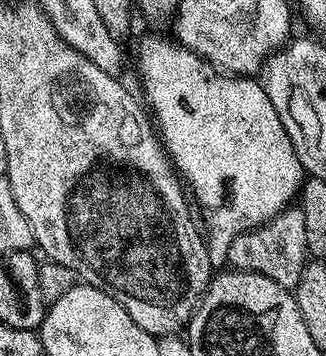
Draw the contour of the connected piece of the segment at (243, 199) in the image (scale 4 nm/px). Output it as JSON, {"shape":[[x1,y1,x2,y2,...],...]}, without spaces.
{"shape":[[143,37,137,48,137,72,145,91,143,100,155,121,160,143,173,168,191,189,192,199,202,204,200,219,207,233,209,258,217,262,236,236,266,224,275,214,290,207,298,199,307,173,299,162,299,154,295,154,295,146,291,146,291,138,287,138,287,130,283,130,283,122,279,122,279,114,275,114,275,106,271,106,271,98,267,98,264,87,256,79,218,72,192,50,170,40]]}

